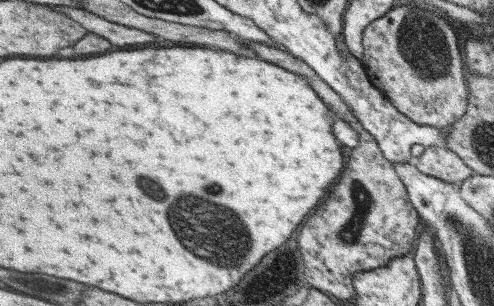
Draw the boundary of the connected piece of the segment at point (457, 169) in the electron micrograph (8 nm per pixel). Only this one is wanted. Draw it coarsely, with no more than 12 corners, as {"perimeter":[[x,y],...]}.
{"perimeter":[[424,147],[413,165],[454,184],[476,174],[452,150]]}

